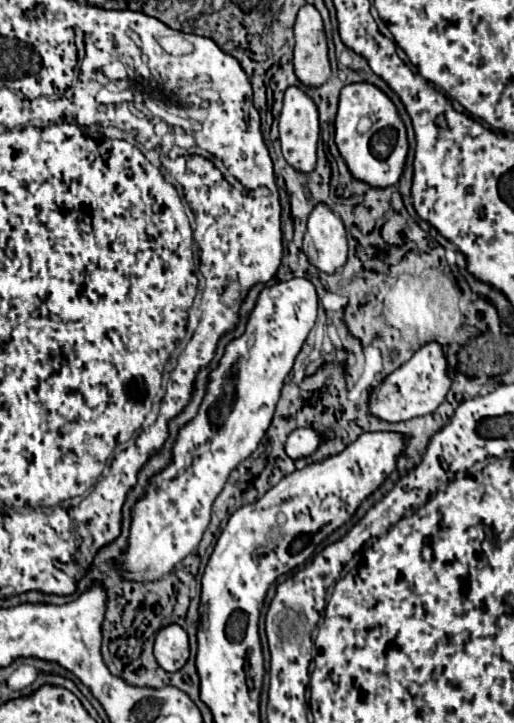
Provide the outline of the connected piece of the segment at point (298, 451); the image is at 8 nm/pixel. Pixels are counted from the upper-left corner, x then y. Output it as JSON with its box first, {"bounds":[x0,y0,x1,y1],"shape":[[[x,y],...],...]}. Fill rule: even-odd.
{"bounds":[287,428,323,460],"shape":[[[297,428],[287,438],[287,456],[293,460],[311,456],[319,444],[323,444],[323,438],[313,428]]]}

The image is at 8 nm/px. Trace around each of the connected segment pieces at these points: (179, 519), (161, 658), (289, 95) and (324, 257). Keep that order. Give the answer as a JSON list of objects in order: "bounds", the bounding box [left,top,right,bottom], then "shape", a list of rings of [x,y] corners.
[{"bounds":[123,278,317,582],"shape":[[[293,278],[287,282],[279,282],[277,286],[263,288],[257,306],[247,322],[245,334],[225,348],[219,366],[211,372],[211,382],[207,388],[207,396],[199,408],[199,414],[179,432],[177,442],[173,446],[175,452],[173,464],[151,480],[147,496],[135,504],[129,548],[123,554],[125,578],[145,582],[167,576],[177,562],[181,562],[187,554],[191,554],[197,548],[209,524],[211,504],[221,492],[229,472],[237,468],[237,464],[257,448],[261,436],[269,428],[275,404],[279,400],[279,392],[285,384],[287,374],[291,372],[295,356],[299,354],[309,330],[315,324],[315,318],[317,318],[317,292],[307,278]]]},{"bounds":[155,624,189,672],"shape":[[[169,624],[155,638],[155,660],[165,672],[177,672],[189,658],[187,634],[181,626]]]},{"bounds":[279,86,319,174],"shape":[[[291,86],[285,92],[283,98],[283,110],[279,118],[279,134],[281,134],[281,148],[283,148],[283,158],[303,174],[311,174],[317,164],[317,138],[319,138],[319,118],[317,118],[317,108],[309,96],[305,96],[299,88]]]},{"bounds":[303,204,347,274],"shape":[[[323,204],[315,206],[309,216],[303,252],[307,254],[309,262],[325,274],[333,274],[347,262],[347,238],[343,222]]]}]

